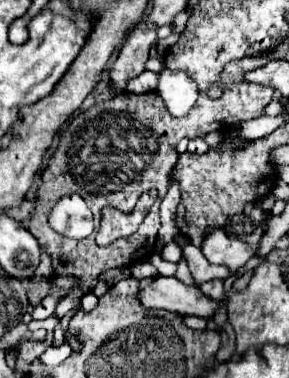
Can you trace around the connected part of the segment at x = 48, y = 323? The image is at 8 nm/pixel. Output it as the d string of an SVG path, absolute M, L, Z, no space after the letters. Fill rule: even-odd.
M51 315L51 317L43 319L43 321L31 321L31 323L29 323L29 329L31 329L31 331L35 331L35 329L47 329L47 331L53 331L53 329L57 327L57 323L59 323L59 319L57 319L55 315Z

